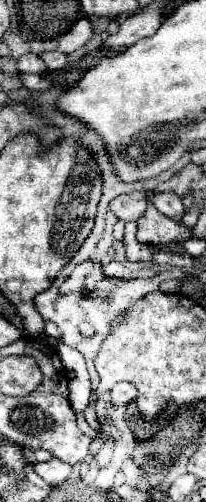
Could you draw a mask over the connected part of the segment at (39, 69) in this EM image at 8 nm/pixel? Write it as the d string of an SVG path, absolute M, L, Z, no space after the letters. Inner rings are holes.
M25 53L17 59L17 69L23 71L23 73L37 73L37 75L43 75L47 71L43 59L35 53Z

